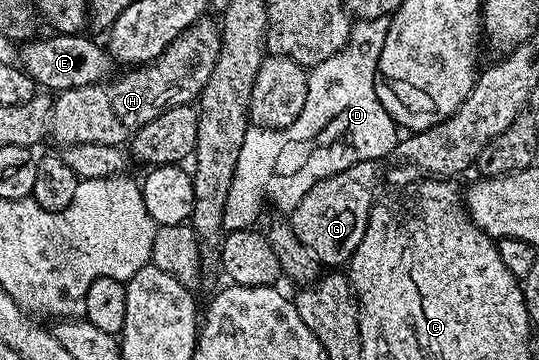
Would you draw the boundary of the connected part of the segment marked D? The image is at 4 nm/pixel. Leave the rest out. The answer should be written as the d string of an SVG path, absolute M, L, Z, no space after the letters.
M388 16L354 20L350 24L345 48L310 68L308 72L304 107L309 111L325 111L327 135L331 139L329 161L333 165L333 174L342 172L359 161L381 161L381 158L396 150L399 142L399 128L383 109L382 102L375 93L374 83L389 20Z

